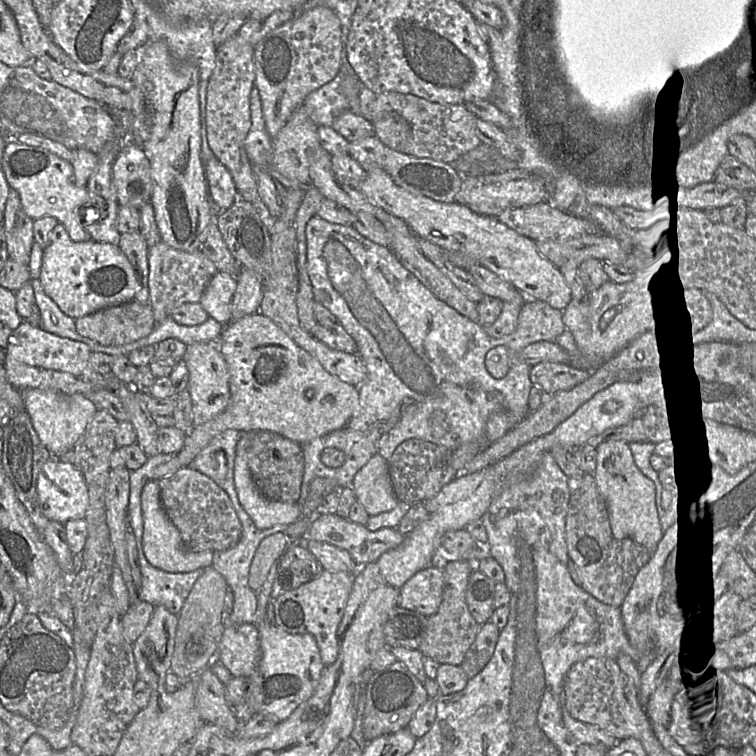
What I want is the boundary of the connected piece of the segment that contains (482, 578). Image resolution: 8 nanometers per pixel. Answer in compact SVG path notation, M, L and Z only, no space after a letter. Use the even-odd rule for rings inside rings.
M474 568L466 588L466 602L475 621L482 625L490 621L494 611L494 592L496 583Z

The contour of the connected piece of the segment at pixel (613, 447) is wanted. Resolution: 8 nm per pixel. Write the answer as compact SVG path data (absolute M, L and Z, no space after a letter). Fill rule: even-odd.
M606 440L596 450L597 462L593 475L608 508L613 536L617 539L628 537L645 546L656 546L664 531L658 515L653 481L637 466L627 442Z

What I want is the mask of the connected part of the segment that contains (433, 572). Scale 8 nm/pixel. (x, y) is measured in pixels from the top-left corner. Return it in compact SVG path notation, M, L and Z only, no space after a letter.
M430 566L422 569L401 587L398 606L428 617L439 609L444 586L443 566Z

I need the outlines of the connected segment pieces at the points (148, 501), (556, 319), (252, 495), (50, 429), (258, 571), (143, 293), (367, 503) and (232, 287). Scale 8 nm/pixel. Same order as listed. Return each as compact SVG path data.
M152 479L144 485L141 494L141 509L143 517L142 548L145 557L153 567L170 573L185 573L212 565L213 551L190 552L184 549L178 528L169 519L162 506L159 480Z
M526 297L520 310L515 330L499 338L499 345L505 346L508 349L511 358L514 354L515 362L525 363L519 359L519 356L526 346L539 341L555 341L565 330L565 327L560 310L553 308L545 301Z
M243 435L237 443L234 484L240 503L259 529L275 525L291 525L301 517L298 502L280 502L265 498L255 485L248 466L249 435Z
M27 389L21 392L25 410L33 427L52 458L62 459L81 440L86 427L97 412L94 404L83 394L64 394L52 390Z
M278 532L264 538L255 553L249 572L249 586L257 591L267 579L271 567L280 561L287 551L284 532Z
M138 230L129 233L120 233L119 246L132 264L138 280L135 301L142 305L149 304L149 247L147 242L141 235L140 230Z
M380 453L371 457L356 473L352 489L370 516L388 512L399 503L390 479L388 461Z
M216 272L209 280L199 301L206 313L224 325L232 322L232 300L237 288L237 277Z

